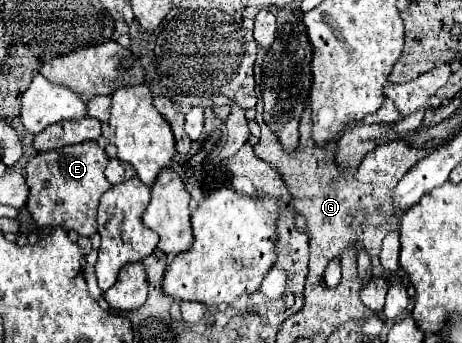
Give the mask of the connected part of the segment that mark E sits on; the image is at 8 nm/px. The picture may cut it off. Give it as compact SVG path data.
M96 142L64 146L60 150L38 152L26 166L26 182L30 196L26 202L38 226L62 226L80 236L96 234L96 208L100 196L112 186L104 176L108 156Z

